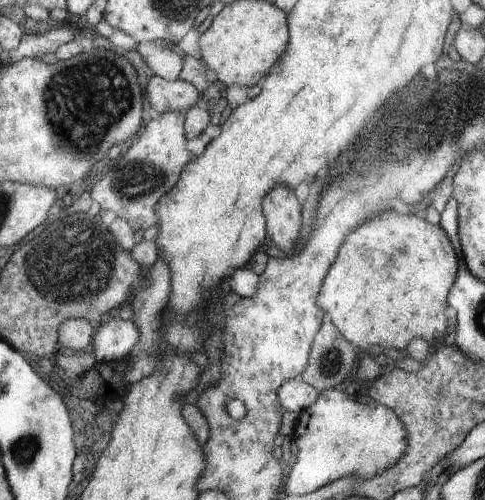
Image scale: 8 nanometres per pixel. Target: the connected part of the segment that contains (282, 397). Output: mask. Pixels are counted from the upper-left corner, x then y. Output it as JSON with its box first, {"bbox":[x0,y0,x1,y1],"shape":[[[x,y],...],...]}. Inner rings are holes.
{"bbox":[278,377,318,414],"shape":[[[298,377],[289,379],[278,389],[279,402],[283,404],[283,408],[297,414],[311,406],[318,395],[317,388],[313,388]]]}

